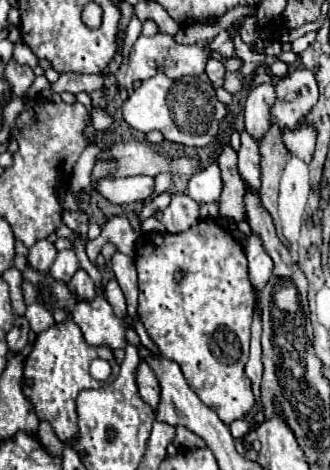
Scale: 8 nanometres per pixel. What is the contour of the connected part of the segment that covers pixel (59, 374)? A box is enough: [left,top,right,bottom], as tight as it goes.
[23,319,119,441]

